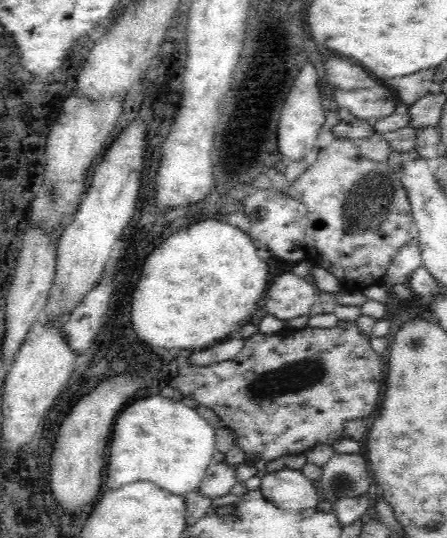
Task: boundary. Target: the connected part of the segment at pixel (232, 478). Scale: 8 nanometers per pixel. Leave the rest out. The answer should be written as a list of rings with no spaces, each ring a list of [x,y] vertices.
[[[227,462],[211,464],[206,469],[205,477],[199,486],[199,495],[203,495],[211,501],[226,496],[239,480],[236,478],[236,468]]]

